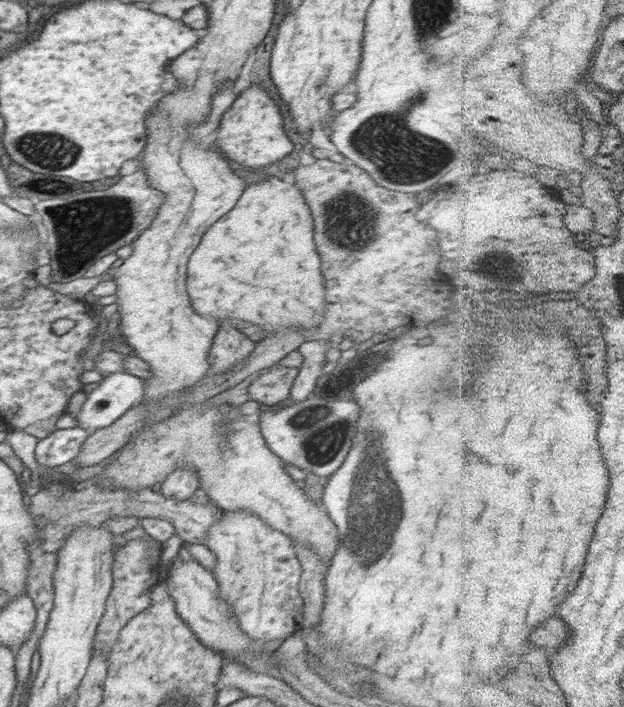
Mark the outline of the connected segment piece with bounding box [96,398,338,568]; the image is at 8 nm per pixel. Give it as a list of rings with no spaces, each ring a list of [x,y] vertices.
[[[210,399],[202,401],[202,404],[194,403],[194,406],[184,404],[184,407],[178,408],[188,408],[188,410],[180,410],[178,414],[174,411],[172,417],[143,426],[121,448],[121,455],[110,461],[108,467],[96,475],[96,478],[98,478],[97,485],[100,485],[101,489],[110,489],[112,492],[116,488],[135,493],[142,489],[151,489],[156,482],[161,483],[168,474],[180,465],[192,467],[199,474],[200,489],[206,490],[211,500],[220,509],[226,512],[246,510],[246,512],[254,514],[273,529],[279,530],[292,538],[292,544],[294,544],[296,550],[300,550],[302,547],[314,549],[322,556],[322,566],[325,568],[330,562],[328,558],[333,556],[334,550],[336,550],[338,530],[336,530],[336,526],[328,517],[322,504],[315,503],[304,493],[304,489],[296,486],[294,479],[284,470],[284,462],[281,458],[266,447],[266,440],[260,433],[259,420],[255,422],[246,420],[241,408],[231,404],[220,406],[215,404],[214,408],[205,409]]]

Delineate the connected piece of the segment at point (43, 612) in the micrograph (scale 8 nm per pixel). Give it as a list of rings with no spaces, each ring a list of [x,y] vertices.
[[[37,552],[29,564],[26,594],[32,598],[37,617],[35,627],[31,632],[30,642],[24,643],[22,652],[18,653],[20,660],[28,660],[28,672],[32,658],[32,646],[38,644],[45,631],[50,611],[53,607],[55,590],[53,589],[53,574],[57,567],[57,554]]]

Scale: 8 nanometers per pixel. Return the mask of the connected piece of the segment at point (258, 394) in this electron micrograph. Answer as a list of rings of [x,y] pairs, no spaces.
[[[273,365],[248,386],[247,394],[260,406],[278,405],[289,398],[296,375],[300,372],[301,368],[274,367]]]

